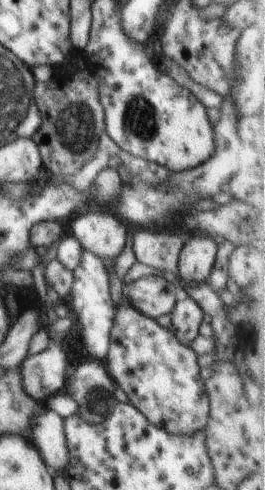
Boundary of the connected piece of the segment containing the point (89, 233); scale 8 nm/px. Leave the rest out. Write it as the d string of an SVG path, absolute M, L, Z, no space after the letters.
M89 208L71 222L71 234L87 251L99 256L105 263L112 263L121 254L127 229L113 212Z

